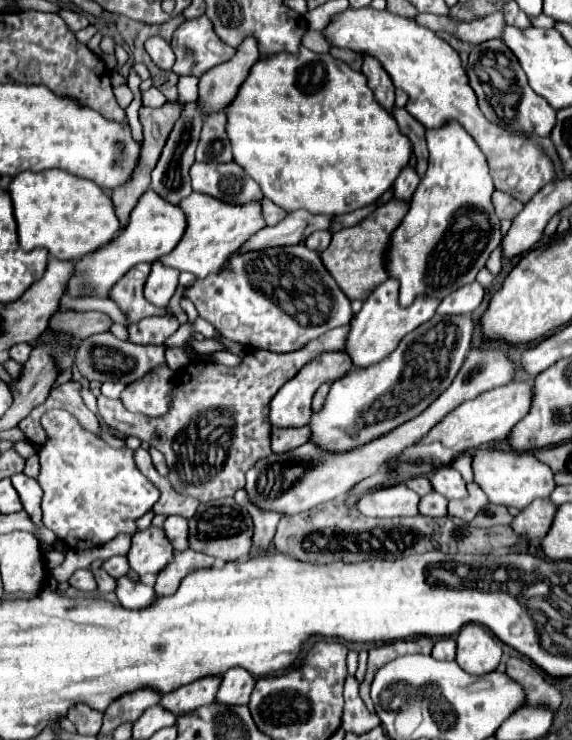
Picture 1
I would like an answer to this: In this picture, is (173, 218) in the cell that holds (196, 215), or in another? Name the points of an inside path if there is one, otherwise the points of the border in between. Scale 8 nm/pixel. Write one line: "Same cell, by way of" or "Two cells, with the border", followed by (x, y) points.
Two cells, with the border (160, 259), (173, 251), (173, 248), (181, 241), (187, 229), (187, 217), (184, 210), (181, 210), (181, 207), (178, 207), (178, 205)

